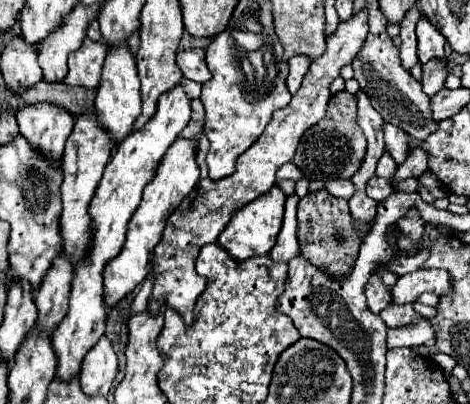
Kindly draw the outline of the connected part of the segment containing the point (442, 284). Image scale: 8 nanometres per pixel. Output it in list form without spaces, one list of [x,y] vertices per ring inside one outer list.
[[[417,269],[415,273],[407,273],[399,277],[393,287],[393,303],[413,303],[421,293],[435,293],[439,297],[451,291],[449,271],[443,269]]]

